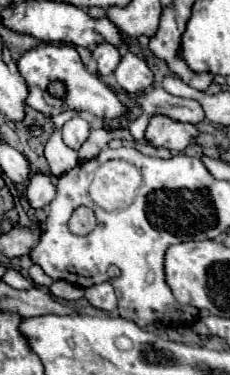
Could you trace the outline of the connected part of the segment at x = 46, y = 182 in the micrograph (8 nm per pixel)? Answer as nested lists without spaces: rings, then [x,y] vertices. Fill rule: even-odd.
[[[32,175],[30,183],[28,183],[28,191],[26,191],[26,199],[30,203],[30,207],[34,209],[44,209],[56,195],[56,187],[52,183],[52,179],[48,175]]]

